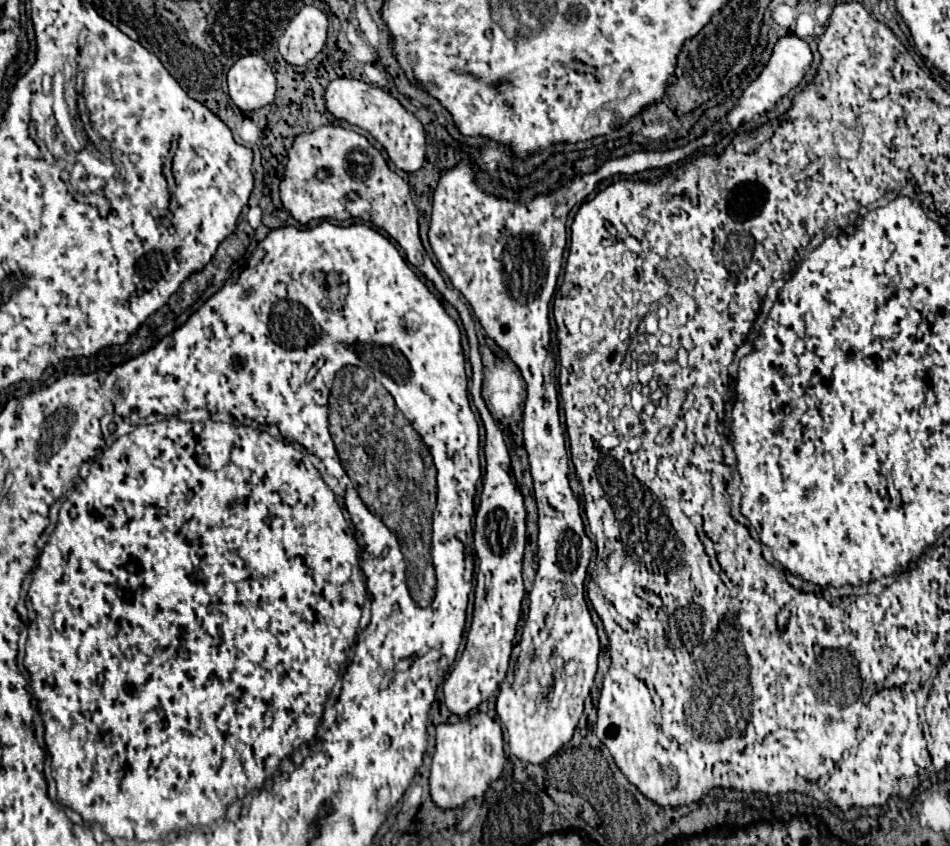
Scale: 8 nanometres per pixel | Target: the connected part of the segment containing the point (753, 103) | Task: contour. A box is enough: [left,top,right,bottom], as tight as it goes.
[725,36,813,130]

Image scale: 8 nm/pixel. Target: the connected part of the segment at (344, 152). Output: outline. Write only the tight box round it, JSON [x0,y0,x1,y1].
[279,124,429,266]

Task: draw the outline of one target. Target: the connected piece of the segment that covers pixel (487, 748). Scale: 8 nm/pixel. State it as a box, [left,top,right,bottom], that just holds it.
[431,712,505,808]

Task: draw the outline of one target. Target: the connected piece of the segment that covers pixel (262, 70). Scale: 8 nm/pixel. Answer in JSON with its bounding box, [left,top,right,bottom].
[227,54,275,112]

